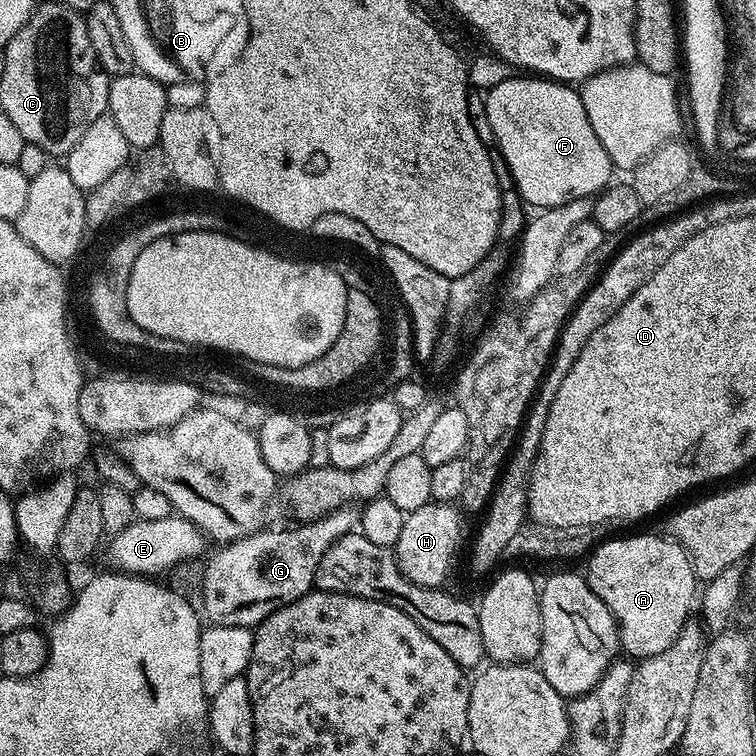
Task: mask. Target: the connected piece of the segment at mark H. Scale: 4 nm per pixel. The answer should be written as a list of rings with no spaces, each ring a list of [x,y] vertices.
[[[439,502],[427,504],[405,515],[402,534],[398,534],[394,551],[402,574],[406,574],[410,582],[427,588],[444,588],[447,585],[452,563],[456,560],[456,547],[460,544],[460,516],[461,509],[455,503]]]

